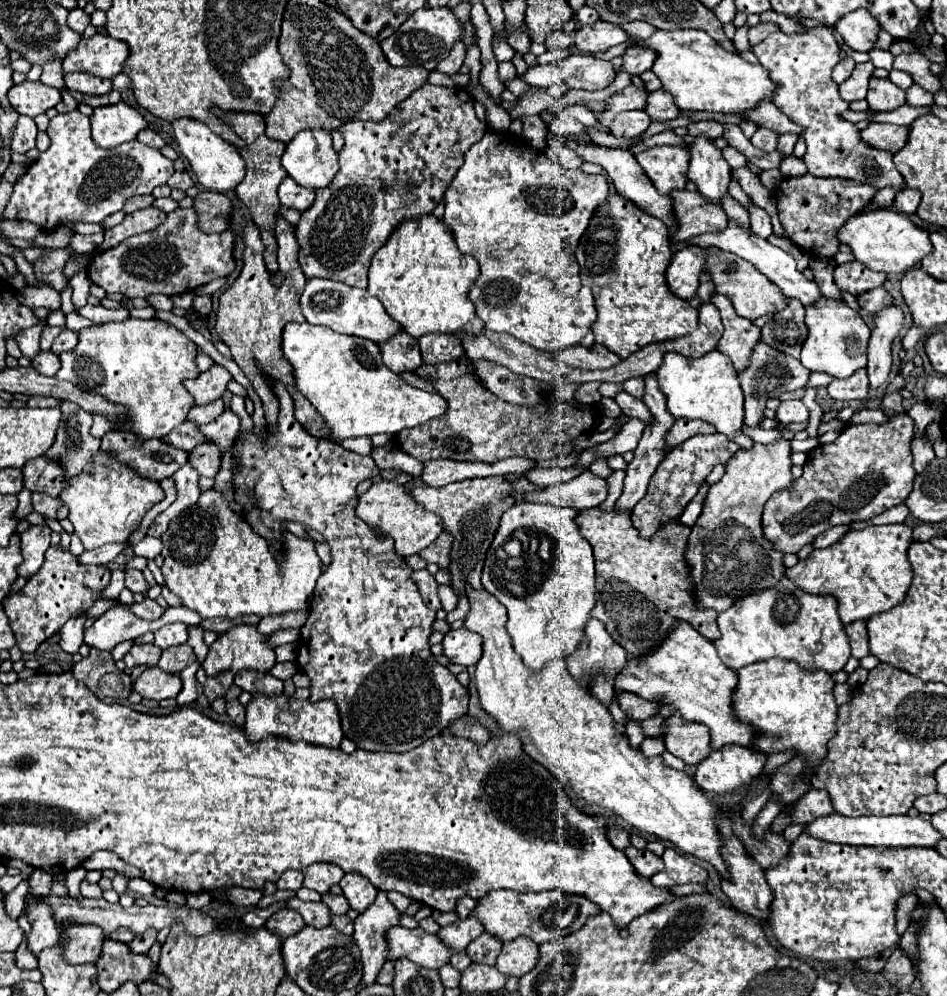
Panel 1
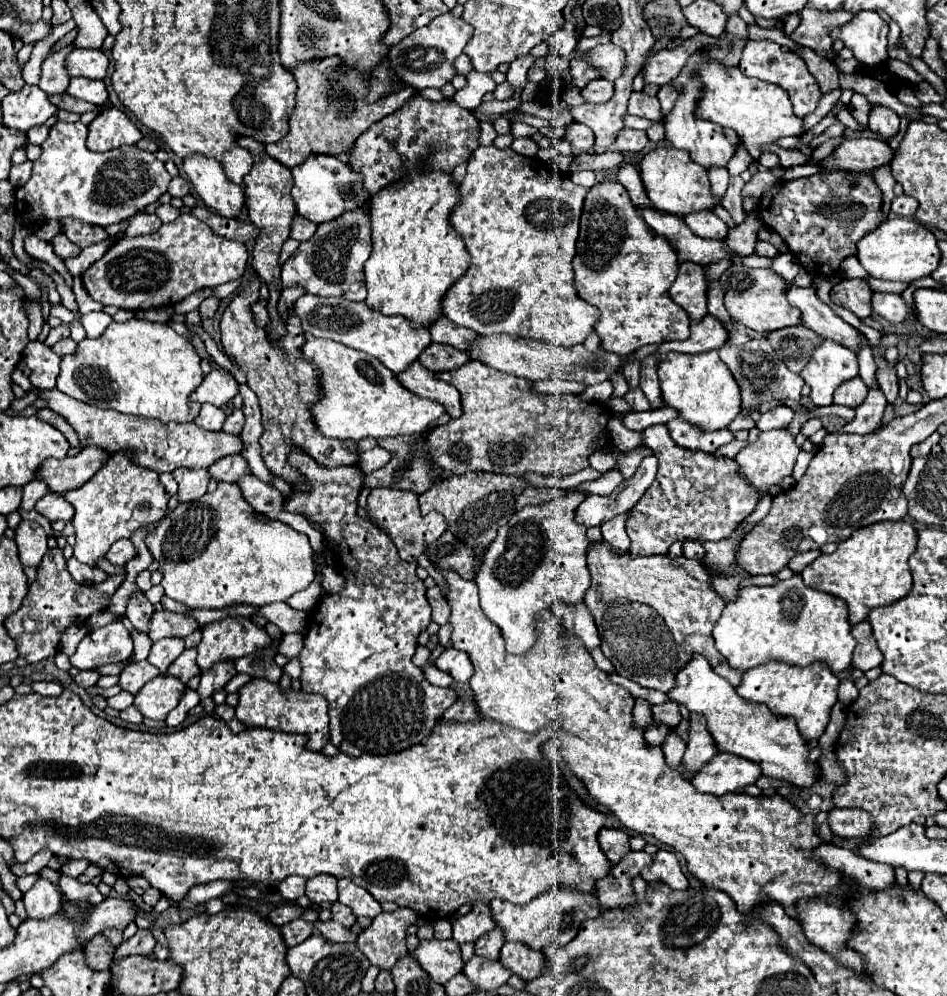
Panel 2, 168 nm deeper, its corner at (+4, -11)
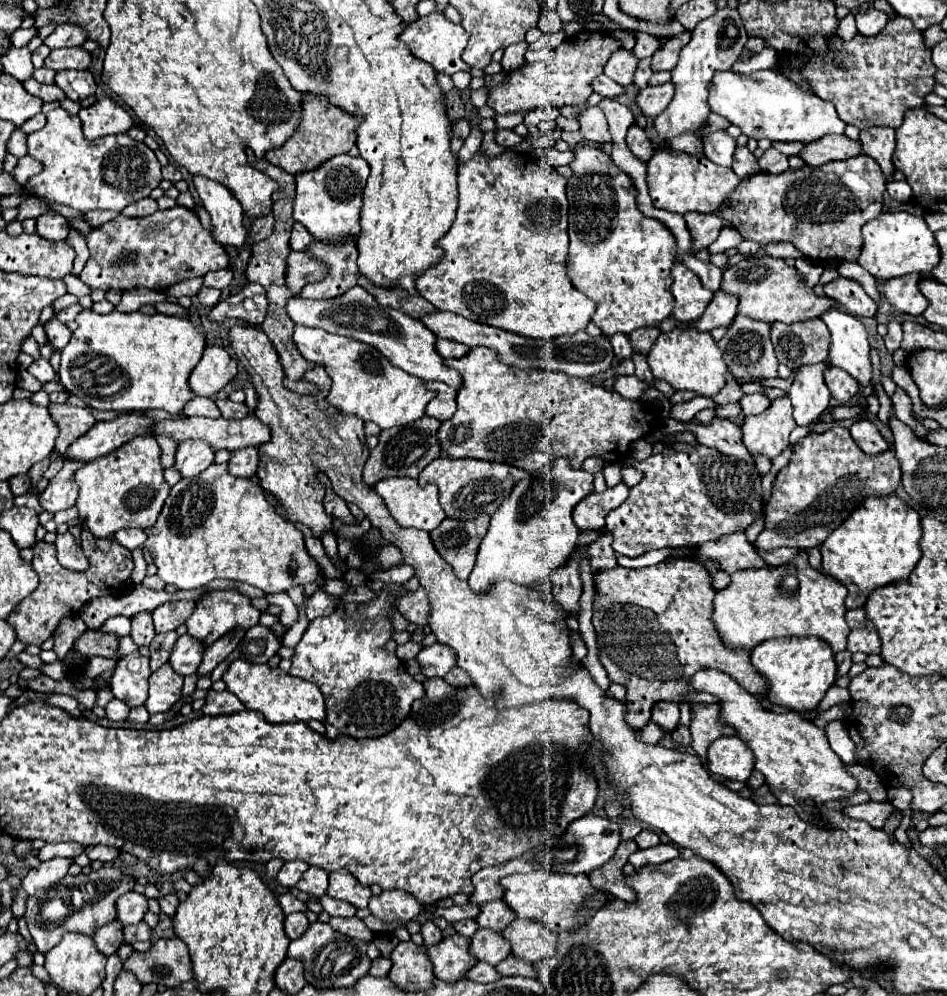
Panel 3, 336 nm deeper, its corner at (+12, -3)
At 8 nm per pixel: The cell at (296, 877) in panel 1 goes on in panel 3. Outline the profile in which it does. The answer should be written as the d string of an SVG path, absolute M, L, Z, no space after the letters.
M300 860L286 862L286 864L280 868L276 880L278 880L282 886L296 886L296 882L302 878L302 874L304 874L306 868L308 868L308 864L306 864L306 862L300 862Z

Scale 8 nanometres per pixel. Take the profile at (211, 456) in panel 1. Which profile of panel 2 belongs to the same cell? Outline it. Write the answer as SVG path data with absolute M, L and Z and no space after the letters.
M240 454L220 458L208 470L210 470L210 476L216 478L218 482L238 482L238 478L250 474L250 468L248 468L246 458L240 456Z

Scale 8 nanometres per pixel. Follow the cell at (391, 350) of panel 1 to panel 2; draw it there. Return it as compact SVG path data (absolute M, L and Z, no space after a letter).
M414 362L408 370L396 374L396 376L402 382L402 386L412 390L414 394L424 398L432 398L432 400L444 404L444 408L452 420L460 418L462 404L460 404L458 390L454 386L450 386L448 382L438 380L434 376L434 372L424 368L420 362Z

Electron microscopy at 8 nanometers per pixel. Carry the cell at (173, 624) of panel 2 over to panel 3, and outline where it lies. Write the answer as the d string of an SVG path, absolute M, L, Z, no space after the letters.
M176 600L176 602L160 604L160 606L152 612L156 632L176 630L180 624L184 624L184 622L192 616L194 608L196 608L196 604L194 604L192 600Z

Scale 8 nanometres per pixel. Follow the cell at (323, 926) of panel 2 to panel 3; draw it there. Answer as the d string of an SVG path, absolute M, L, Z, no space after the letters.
M330 918L328 924L342 932L344 936L350 936L350 938L358 938L358 940L370 940L372 938L372 932L364 926L364 922L360 918Z

